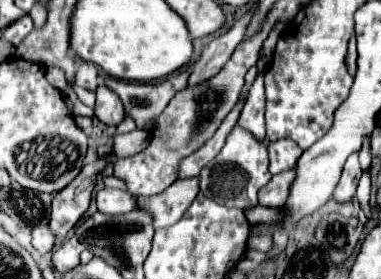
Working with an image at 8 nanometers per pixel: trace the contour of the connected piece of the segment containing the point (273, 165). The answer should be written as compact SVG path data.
M280 139L274 143L268 143L268 153L270 153L270 173L278 175L282 171L294 169L298 157L304 153L294 141Z

